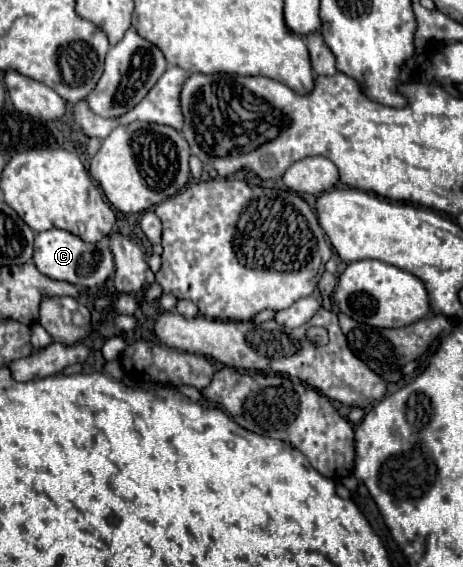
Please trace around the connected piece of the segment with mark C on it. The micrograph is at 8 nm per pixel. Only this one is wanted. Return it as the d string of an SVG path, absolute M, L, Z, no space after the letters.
M52 228L52 230L36 234L34 264L38 266L38 270L42 274L46 274L54 280L70 282L76 288L102 286L114 272L114 256L112 256L112 250L110 250L106 238L96 244L90 244L90 242L84 242L80 236L76 236L68 230L60 230L60 228Z

